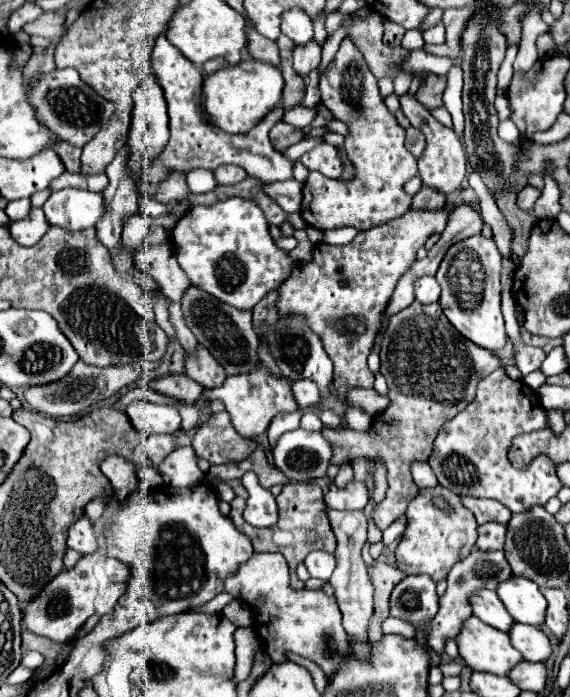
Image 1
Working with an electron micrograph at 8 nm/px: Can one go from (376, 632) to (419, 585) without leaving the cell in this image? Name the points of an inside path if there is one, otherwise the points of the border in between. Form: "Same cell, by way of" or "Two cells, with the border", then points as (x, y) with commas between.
Two cells, with the border (390, 617), (389, 601), (391, 598), (392, 590), (394, 590), (394, 588), (407, 575)

